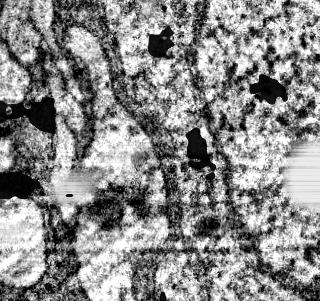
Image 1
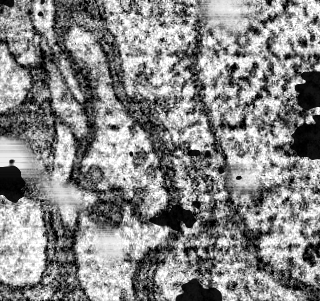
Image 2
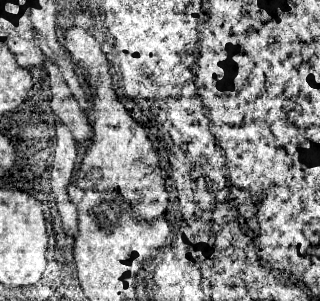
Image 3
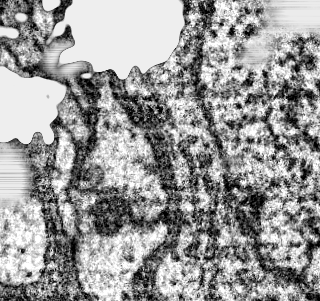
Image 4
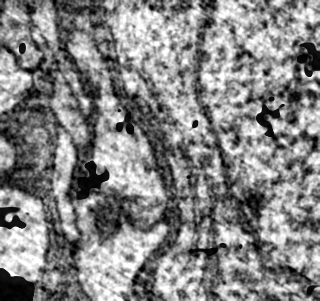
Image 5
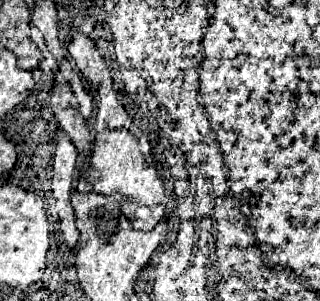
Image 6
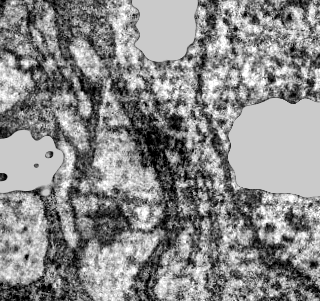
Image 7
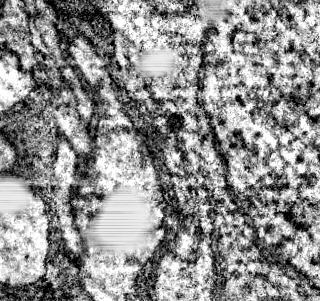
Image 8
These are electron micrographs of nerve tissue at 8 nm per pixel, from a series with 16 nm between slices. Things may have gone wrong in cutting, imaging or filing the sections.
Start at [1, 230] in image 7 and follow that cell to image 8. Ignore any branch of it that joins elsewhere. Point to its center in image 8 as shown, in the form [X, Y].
[8, 244]

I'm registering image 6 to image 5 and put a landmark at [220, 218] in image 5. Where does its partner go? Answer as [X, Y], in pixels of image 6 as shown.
[220, 218]

